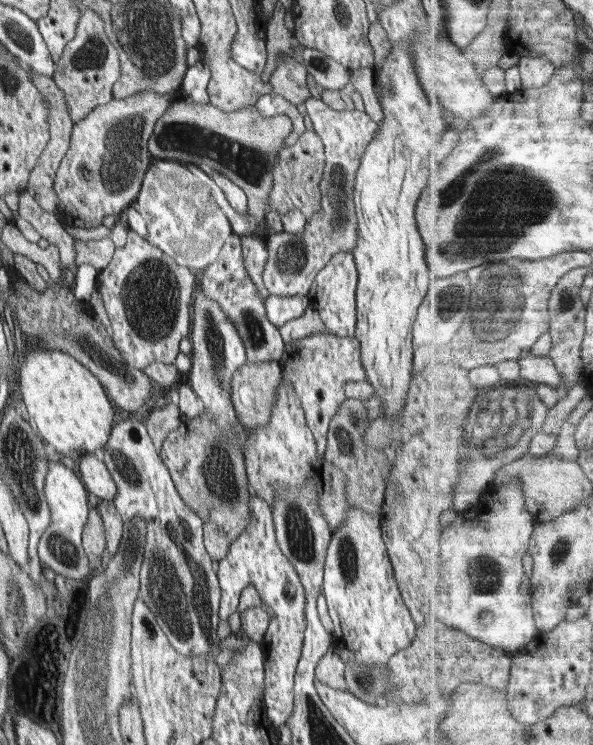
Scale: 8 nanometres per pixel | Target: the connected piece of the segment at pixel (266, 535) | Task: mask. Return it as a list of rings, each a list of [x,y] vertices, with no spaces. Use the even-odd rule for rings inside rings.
[[[248,530],[232,541],[224,558],[216,562],[217,577],[221,588],[219,618],[228,620],[236,614],[238,599],[246,586],[254,586],[261,604],[272,610],[264,647],[264,705],[266,717],[278,728],[290,717],[294,705],[294,675],[301,657],[307,616],[306,595],[295,566],[280,550],[275,530]]]

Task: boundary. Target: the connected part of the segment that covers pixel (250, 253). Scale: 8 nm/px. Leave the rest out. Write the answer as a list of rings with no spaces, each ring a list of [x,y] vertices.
[[[243,235],[241,237],[242,257],[246,261],[246,273],[257,286],[257,295],[266,300],[269,290],[263,283],[263,266],[266,265],[266,243],[262,238]]]

